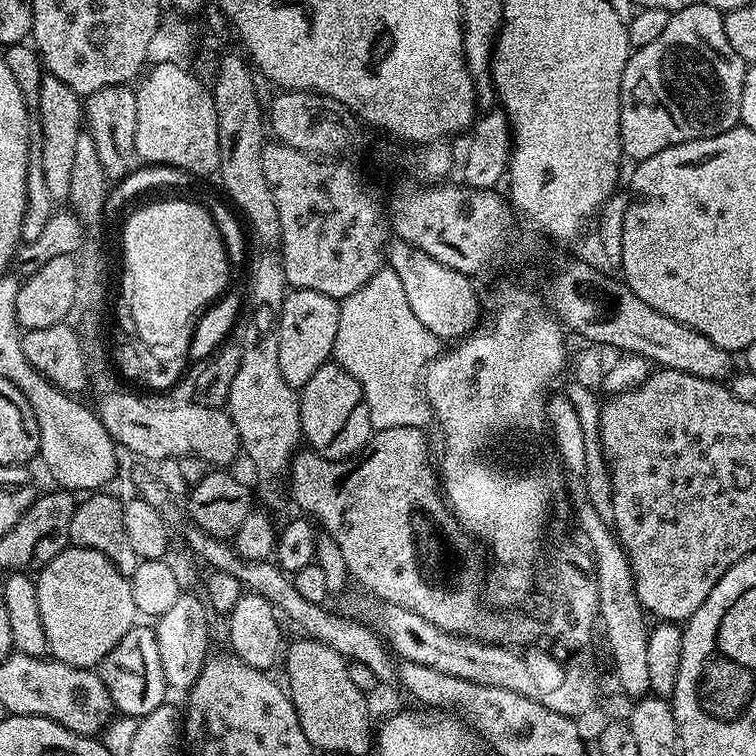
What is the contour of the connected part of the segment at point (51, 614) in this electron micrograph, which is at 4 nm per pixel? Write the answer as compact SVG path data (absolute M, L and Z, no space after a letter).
M69 546L61 550L35 577L38 590L38 610L42 614L42 627L46 630L48 651L55 659L75 668L95 669L126 638L131 628L137 627L138 613L130 595L130 582L109 560L89 548Z

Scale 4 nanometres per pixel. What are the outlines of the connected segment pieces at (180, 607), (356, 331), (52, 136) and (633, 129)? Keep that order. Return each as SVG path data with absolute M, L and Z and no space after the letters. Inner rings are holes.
M188 590L181 591L180 597L170 605L166 614L155 617L154 627L158 638L158 655L162 657L162 674L173 693L187 693L198 682L205 660L210 656L206 614L209 605Z
M391 266L379 268L374 278L366 282L366 286L354 290L354 294L340 301L338 338L334 342L332 354L335 363L345 368L358 382L358 386L362 386L362 394L368 403L373 429L402 426L424 428L429 423L430 409L428 401L424 399L422 381L429 364L440 355L441 351L442 341L434 334L430 334L430 330L422 326L422 322L418 322L414 310L410 310L406 290L402 290L402 282L398 274L394 274Z
M47 74L42 78L42 86L38 86L38 106L34 116L40 119L40 141L38 147L42 158L42 174L46 178L46 187L50 189L53 201L68 200L70 190L70 174L73 173L74 146L82 131L84 110L82 98L66 82Z
M693 2L690 6L686 6L686 10L678 10L671 13L666 22L666 30L662 30L662 35L655 42L650 42L650 46L642 46L635 49L629 55L626 62L626 70L622 74L622 86L620 87L620 141L624 147L624 156L627 159L632 159L632 162L639 162L675 144L710 138L737 127L740 124L740 103L742 102L742 86L744 85L745 71L746 65L744 60L738 58L734 46L730 46L730 42L726 39L723 12L718 11L717 8L710 6L706 2Z

